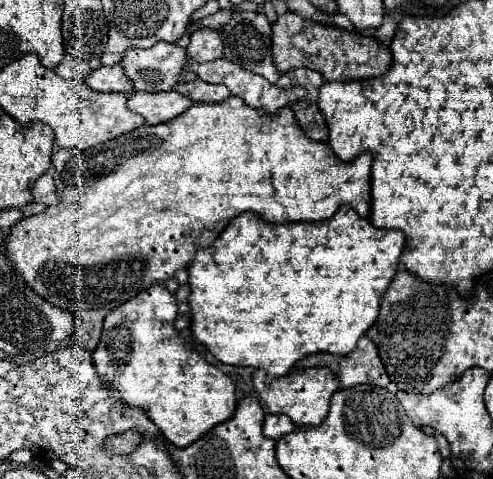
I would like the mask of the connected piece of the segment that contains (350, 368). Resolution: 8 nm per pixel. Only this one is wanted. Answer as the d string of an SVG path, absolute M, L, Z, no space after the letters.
M362 337L358 341L358 347L348 355L330 355L330 353L314 353L310 357L304 357L294 365L296 369L306 367L328 367L338 379L342 389L350 389L354 385L362 383L374 383L378 387L386 387L390 383L382 361L378 359L378 351L370 339Z

